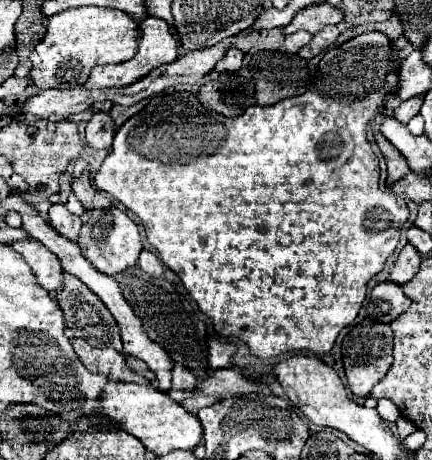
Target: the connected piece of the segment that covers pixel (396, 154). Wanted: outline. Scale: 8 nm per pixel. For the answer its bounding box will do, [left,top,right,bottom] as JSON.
[374,131,408,187]

